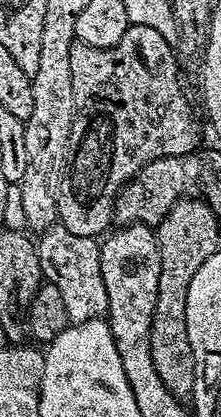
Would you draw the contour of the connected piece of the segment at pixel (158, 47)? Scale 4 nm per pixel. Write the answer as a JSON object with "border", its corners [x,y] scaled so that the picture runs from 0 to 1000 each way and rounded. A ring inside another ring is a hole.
{"border":[[[602,58],[566,72],[566,91],[507,115],[407,115],[398,106],[353,101],[330,106],[312,146],[339,261],[321,297],[312,417],[281,424],[253,468],[262,535],[285,537],[294,552],[330,552],[330,561],[371,566],[462,568],[507,544],[538,453],[593,424],[710,379],[837,374],[905,353],[882,278],[810,204],[810,153],[792,146],[801,125],[756,96],[769,94],[692,62]]]}

